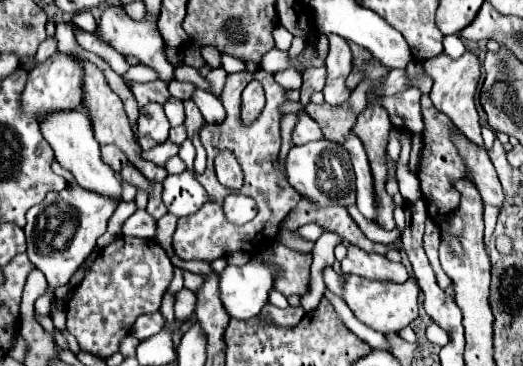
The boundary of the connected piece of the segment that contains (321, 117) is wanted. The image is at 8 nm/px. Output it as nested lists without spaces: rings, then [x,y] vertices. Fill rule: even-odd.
[[[361,82],[349,96],[349,102],[343,102],[341,106],[329,106],[329,104],[313,104],[309,102],[305,112],[319,124],[323,136],[333,142],[343,142],[345,136],[355,126],[355,118],[365,108],[365,94],[369,90],[369,84]]]

